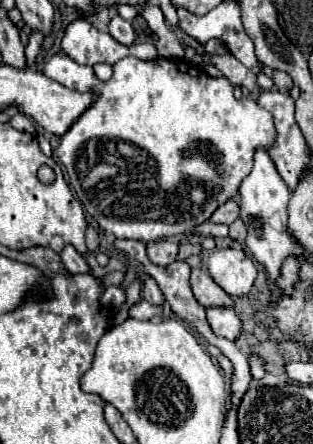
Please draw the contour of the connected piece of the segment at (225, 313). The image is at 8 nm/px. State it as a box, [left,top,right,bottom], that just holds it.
[207,306,241,340]

